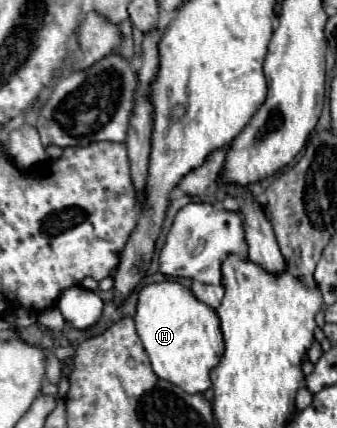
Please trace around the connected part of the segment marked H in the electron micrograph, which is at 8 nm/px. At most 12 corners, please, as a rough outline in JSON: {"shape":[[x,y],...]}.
{"shape":[[168,279],[134,321],[152,369],[204,393],[224,353],[216,311]]}

